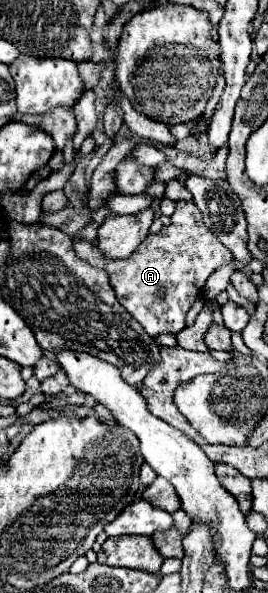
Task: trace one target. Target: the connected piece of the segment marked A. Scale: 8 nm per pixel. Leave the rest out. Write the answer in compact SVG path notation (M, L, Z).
M192 200L176 202L176 212L170 216L170 220L170 226L164 226L158 234L148 234L134 254L122 262L106 262L94 244L84 240L74 242L78 258L108 272L118 302L142 324L150 336L178 334L186 326L186 312L202 296L208 276L234 260L230 250L226 250L226 246L222 246L206 228L202 214Z

